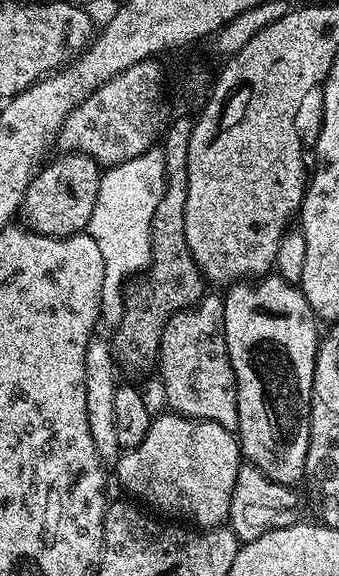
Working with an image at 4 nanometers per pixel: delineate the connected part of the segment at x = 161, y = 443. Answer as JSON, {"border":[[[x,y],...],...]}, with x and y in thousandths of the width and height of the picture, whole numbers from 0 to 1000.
{"border":[[[484,715],[460,719],[428,750],[428,764],[389,781],[363,781],[333,804],[339,830],[401,866],[434,865],[445,878],[484,885],[493,892],[566,892],[584,911],[631,917],[661,911],[681,898],[687,847],[699,840],[699,819],[711,807],[705,762],[684,748],[652,743],[637,733],[608,733],[590,726],[552,726],[543,719]]]}

